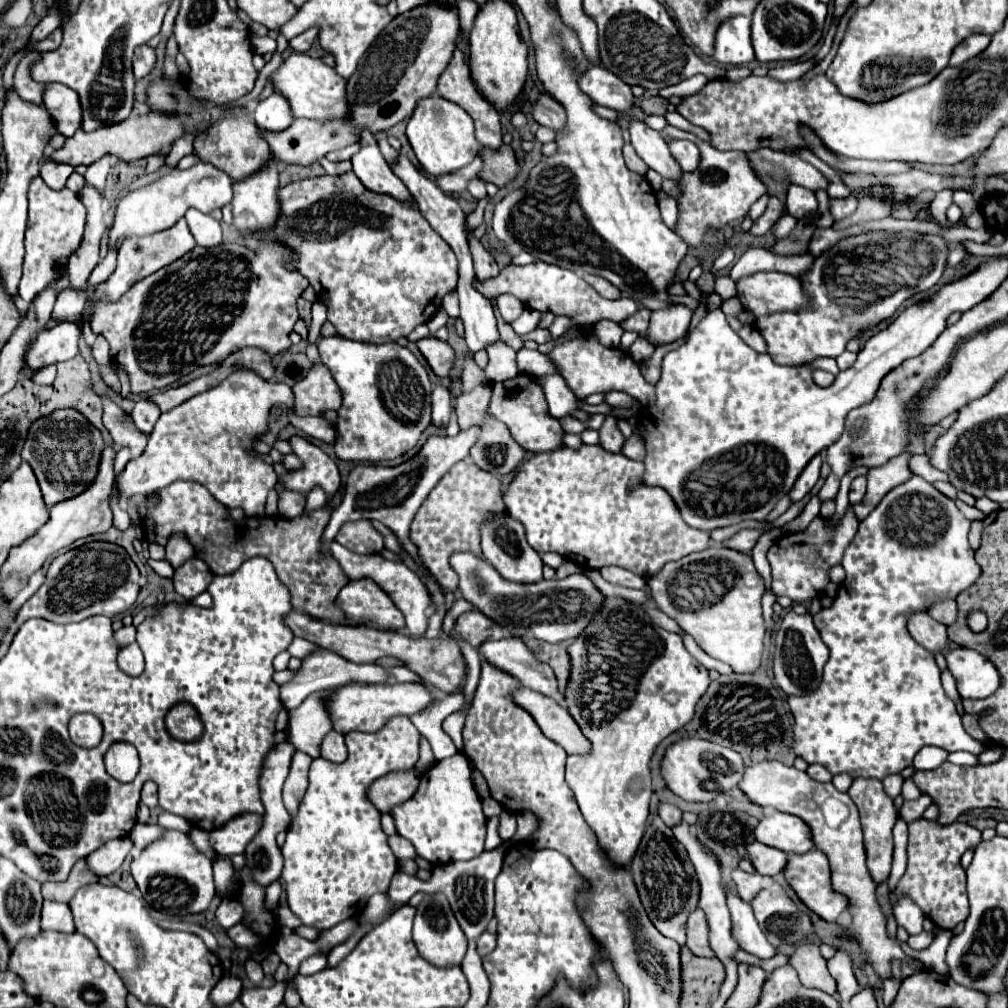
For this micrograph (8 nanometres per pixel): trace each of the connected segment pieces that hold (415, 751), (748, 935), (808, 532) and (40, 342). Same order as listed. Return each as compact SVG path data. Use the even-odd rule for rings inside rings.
M395 716L379 732L365 734L353 731L345 734L345 744L349 750L345 762L335 764L325 758L313 760L299 814L291 822L287 830L287 840L281 848L285 856L281 878L285 882L285 894L289 898L287 904L305 926L313 926L319 930L333 928L339 922L353 918L353 914L359 914L365 906L365 900L369 900L373 894L389 890L391 876L399 870L399 866L395 854L387 844L389 836L381 830L381 812L369 800L369 788L375 780L383 778L389 772L413 770L413 764L419 760L419 742L421 732L413 726L413 722L407 716Z
M727 890L727 906L733 920L733 936L739 942L739 946L757 958L775 956L777 950L767 942L765 934L761 932L749 902L741 900L741 896L737 896L735 890Z
M849 504L839 524L833 524L831 520L823 516L815 516L811 524L797 534L785 534L775 540L775 544L767 552L767 560L771 564L773 572L773 592L775 596L787 596L793 602L807 602L823 596L829 580L829 570L837 564L841 564L845 548L851 544L855 532L857 532L859 520L853 512L853 506Z
M61 322L53 326L51 330L45 330L37 336L33 346L29 346L25 370L23 374L31 378L31 374L37 368L43 368L47 364L57 364L63 360L69 360L79 354L79 338L83 330L81 322Z

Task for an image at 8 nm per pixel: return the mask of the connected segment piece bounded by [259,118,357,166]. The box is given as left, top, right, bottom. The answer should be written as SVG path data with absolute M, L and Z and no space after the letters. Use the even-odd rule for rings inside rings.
M297 118L287 130L283 132L267 132L267 130L259 130L259 136L267 140L273 156L277 156L277 160L285 162L285 164L297 164L297 166L311 166L315 160L323 158L327 152L337 150L337 148L345 148L357 140L353 140L353 132L351 128L345 128L341 124L317 124L305 118Z

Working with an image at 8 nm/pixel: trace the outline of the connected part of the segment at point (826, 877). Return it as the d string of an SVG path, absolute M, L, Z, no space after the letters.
M811 850L807 854L791 854L789 864L785 866L785 876L793 890L799 894L799 898L823 920L835 922L837 916L849 906L849 900L845 894L835 892L831 886L831 870L829 870L829 860L821 850Z

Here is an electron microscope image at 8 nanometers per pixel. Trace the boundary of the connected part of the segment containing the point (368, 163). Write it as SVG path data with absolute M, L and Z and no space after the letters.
M367 128L359 132L357 144L359 144L359 152L351 156L351 164L355 176L363 182L363 186L373 192L385 192L397 196L399 200L409 200L411 198L409 190L397 176L393 176L391 166L385 162L383 154L379 152L375 136Z

